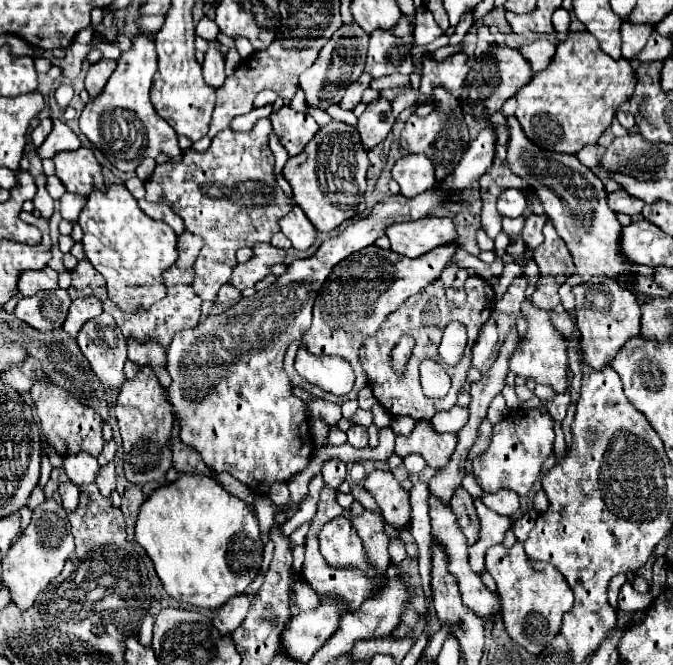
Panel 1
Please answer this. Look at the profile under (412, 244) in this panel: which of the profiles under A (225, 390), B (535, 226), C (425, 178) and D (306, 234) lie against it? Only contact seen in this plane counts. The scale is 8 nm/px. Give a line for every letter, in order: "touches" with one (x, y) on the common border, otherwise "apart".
A: touches (405, 220)
B: apart
C: apart
D: apart

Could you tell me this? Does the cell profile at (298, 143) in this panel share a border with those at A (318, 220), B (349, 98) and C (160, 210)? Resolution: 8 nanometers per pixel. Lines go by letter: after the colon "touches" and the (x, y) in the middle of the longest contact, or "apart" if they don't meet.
A: touches (307, 143)
B: apart
C: apart

